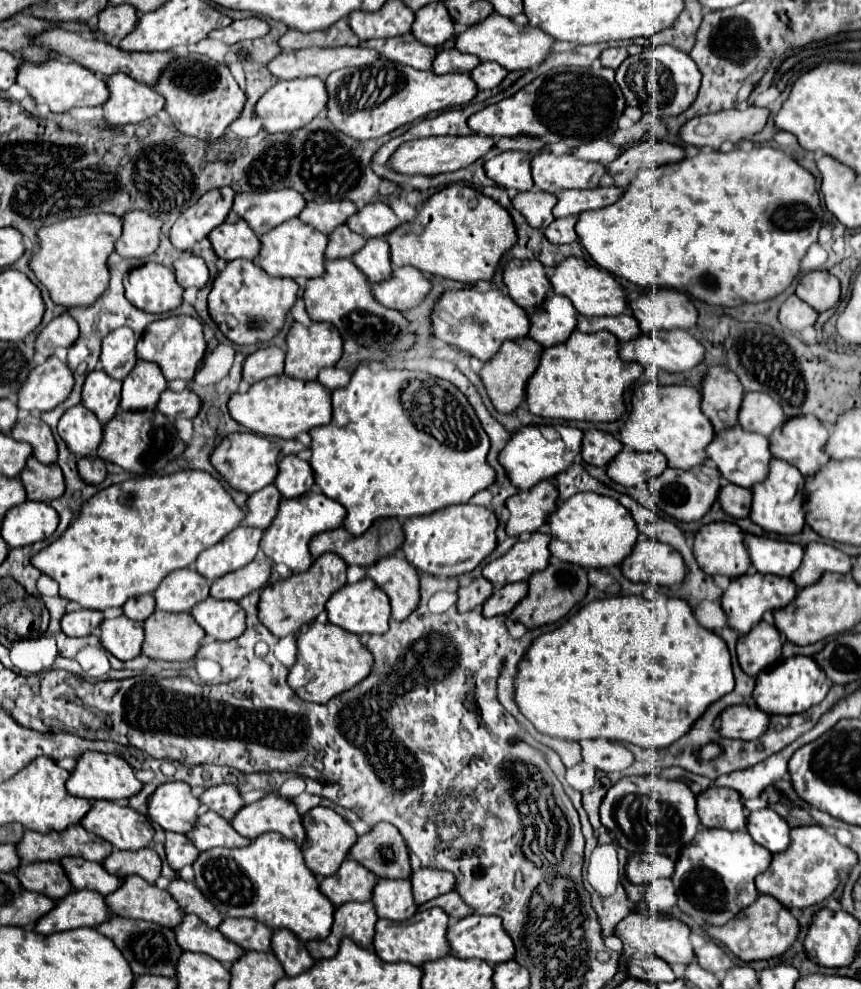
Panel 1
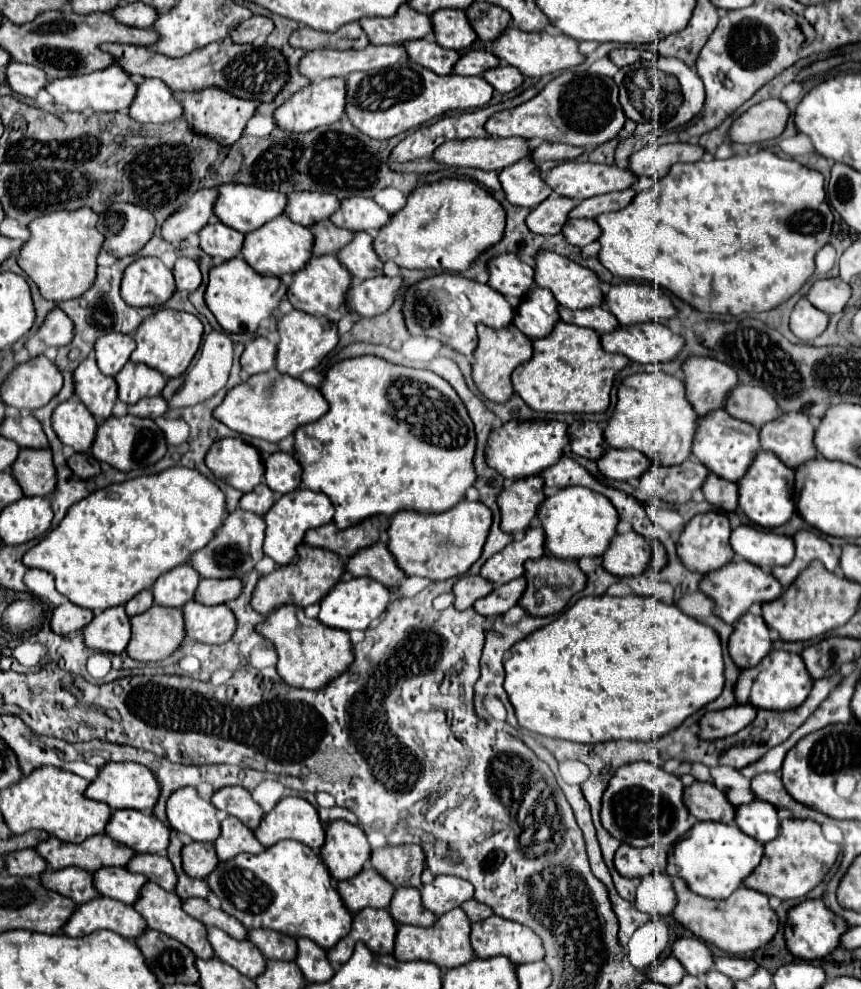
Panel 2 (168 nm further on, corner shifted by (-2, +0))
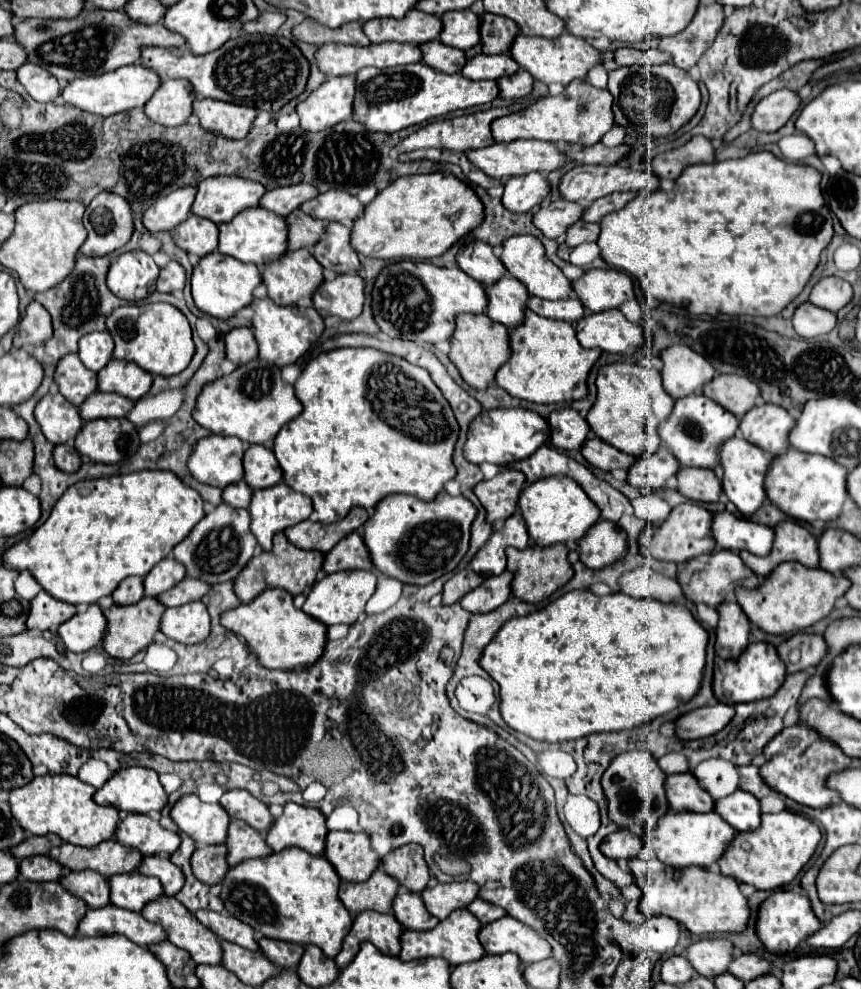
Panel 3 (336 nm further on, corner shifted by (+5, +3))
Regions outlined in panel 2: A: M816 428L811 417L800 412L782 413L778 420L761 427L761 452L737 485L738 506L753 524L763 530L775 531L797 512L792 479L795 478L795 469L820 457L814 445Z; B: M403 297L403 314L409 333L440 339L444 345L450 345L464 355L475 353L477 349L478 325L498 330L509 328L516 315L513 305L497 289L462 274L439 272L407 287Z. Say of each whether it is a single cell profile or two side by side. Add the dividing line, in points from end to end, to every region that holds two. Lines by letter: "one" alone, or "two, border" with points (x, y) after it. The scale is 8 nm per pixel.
A: two, border (761, 450), (771, 451), (784, 464), (789, 465), (794, 470)
B: one

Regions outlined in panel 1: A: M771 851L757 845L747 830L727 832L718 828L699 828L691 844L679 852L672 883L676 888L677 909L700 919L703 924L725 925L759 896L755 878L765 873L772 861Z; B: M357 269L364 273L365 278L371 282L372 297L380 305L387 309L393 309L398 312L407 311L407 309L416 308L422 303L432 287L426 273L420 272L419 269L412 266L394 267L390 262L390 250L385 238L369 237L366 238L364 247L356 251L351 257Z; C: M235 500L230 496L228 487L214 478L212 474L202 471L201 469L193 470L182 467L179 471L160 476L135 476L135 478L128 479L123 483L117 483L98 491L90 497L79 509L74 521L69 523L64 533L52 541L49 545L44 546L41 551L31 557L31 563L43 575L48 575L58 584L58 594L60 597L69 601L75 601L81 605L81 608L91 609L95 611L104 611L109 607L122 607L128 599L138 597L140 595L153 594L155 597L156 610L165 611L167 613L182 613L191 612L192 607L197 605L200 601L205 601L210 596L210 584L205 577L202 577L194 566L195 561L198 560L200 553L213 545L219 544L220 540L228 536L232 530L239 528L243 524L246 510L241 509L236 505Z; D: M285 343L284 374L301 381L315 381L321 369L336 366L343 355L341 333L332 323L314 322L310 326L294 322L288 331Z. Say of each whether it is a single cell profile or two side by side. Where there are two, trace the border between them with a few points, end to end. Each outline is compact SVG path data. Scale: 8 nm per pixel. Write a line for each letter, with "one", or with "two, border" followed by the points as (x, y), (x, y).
A: one
B: two, border (394, 267), (386, 278), (371, 282)
C: two, border (193, 565), (171, 571), (157, 585), (153, 594)
D: one

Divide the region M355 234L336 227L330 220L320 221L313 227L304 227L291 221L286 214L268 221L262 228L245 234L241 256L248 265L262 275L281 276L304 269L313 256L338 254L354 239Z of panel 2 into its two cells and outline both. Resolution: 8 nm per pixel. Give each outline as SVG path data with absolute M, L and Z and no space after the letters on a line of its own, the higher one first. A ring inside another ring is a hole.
M286 214L268 221L262 228L245 234L241 256L248 265L262 275L281 276L304 269L313 257L314 234L308 227L294 223Z
M330 220L320 221L309 229L314 234L313 256L338 254L355 236L352 231L336 227Z

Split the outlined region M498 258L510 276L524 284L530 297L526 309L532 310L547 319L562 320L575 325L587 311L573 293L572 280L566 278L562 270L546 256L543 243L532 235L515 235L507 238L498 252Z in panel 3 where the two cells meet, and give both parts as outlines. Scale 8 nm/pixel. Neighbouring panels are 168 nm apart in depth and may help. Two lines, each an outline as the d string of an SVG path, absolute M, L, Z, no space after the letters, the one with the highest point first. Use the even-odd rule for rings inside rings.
M527 234L507 238L498 252L498 258L508 274L524 284L530 296L549 301L575 296L571 288L572 280L566 278L562 270L546 256L543 243L535 236Z
M530 296L526 309L532 310L544 318L562 320L562 322L569 322L571 325L575 325L577 320L587 313L586 308L576 296L552 301Z

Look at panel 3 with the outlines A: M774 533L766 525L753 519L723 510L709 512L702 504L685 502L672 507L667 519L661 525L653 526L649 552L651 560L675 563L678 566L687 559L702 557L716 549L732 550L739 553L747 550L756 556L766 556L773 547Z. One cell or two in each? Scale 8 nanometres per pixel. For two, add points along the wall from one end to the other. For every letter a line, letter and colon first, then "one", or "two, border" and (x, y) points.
A: two, border (712, 513), (710, 531), (718, 548)

